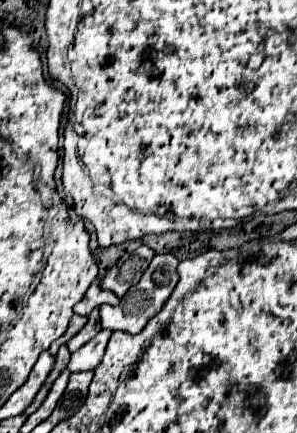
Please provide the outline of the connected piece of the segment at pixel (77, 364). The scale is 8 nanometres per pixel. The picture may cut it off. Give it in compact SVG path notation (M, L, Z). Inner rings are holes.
M104 329L94 339L90 339L84 347L80 347L76 353L72 353L68 369L70 371L90 371L90 369L96 369L96 365L100 365L100 361L104 357L104 349L106 349L106 343L108 343L110 335L112 333L108 329Z

